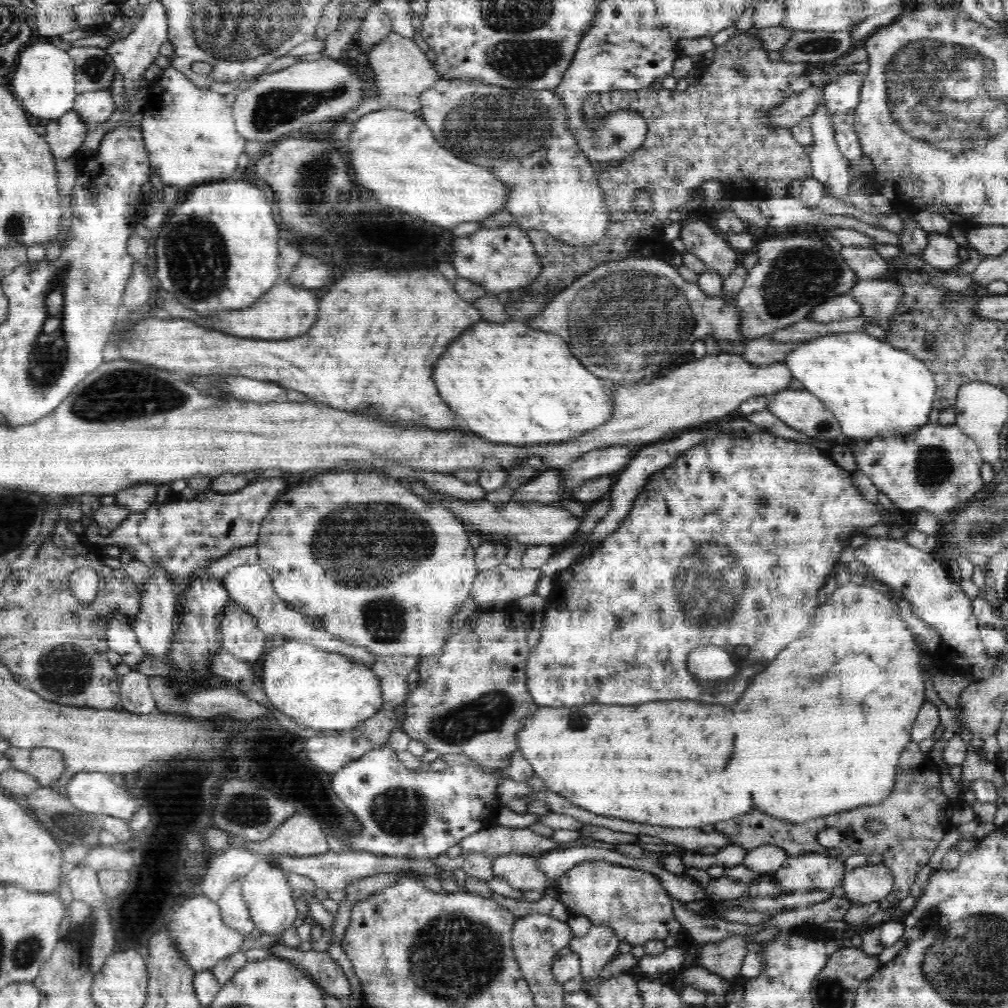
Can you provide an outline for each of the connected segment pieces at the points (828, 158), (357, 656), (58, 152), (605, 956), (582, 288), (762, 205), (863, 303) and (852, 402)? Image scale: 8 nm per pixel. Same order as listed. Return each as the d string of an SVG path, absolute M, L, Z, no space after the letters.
M822 98L809 117L814 142L805 148L811 161L813 178L818 180L826 194L845 198L851 183L849 161L840 152L835 140L835 127L831 113Z
M242 565L228 571L224 577L226 579L226 591L229 592L229 599L237 602L238 607L258 622L260 630L264 631L267 637L274 634L282 634L290 640L306 640L314 647L324 651L341 652L344 656L351 656L352 659L365 663L366 666L372 666L377 660L377 656L370 650L359 649L326 632L313 620L308 619L300 612L290 609L286 601L280 599L274 588L268 573L259 565Z
M74 109L70 110L68 114L60 120L49 121L47 124L47 134L43 137L50 146L52 155L55 160L68 160L79 152L83 143L86 141L86 134L89 132L86 124L79 118L79 115Z
M606 924L593 925L582 937L572 937L569 948L578 953L581 975L585 978L585 992L590 997L598 994L600 970L619 954L621 940Z
M628 257L623 260L613 260L598 264L585 272L580 278L577 278L568 288L561 290L543 309L537 314L536 317L532 317L527 320L527 325L534 330L539 330L544 333L552 333L562 337L566 341L567 346L571 350L571 353L590 371L598 376L602 380L609 382L615 382L628 386L633 385L634 382L641 382L649 380L650 376L654 374L654 366L662 366L668 362L670 356L676 356L676 354L686 354L692 350L692 344L696 340L705 340L709 335L713 335L718 341L727 342L731 346L739 344L739 348L744 348L744 344L748 342L746 333L742 331L742 310L737 306L736 297L731 305L726 305L722 299L721 293L718 295L708 295L700 286L696 284L690 284L690 282L684 280L684 278L678 273L678 269L674 268L667 260L655 259L654 257Z
M776 196L759 202L759 208L768 226L784 228L785 226L805 226L813 224L826 228L846 228L862 232L874 239L878 244L892 244L900 246L900 237L883 227L872 226L858 218L847 215L828 215L820 207L807 207L792 196Z
M895 277L887 281L859 278L854 289L848 293L861 306L861 315L875 320L883 330L888 330L889 317L897 310L903 288Z
M864 330L825 334L803 341L790 351L783 362L788 365L793 377L804 385L804 389L817 396L834 413L842 434L852 438L850 441L872 441L884 436L906 440L918 434L918 430L929 422L937 389L930 369L910 353L870 336Z

